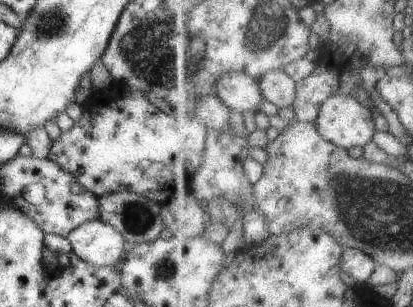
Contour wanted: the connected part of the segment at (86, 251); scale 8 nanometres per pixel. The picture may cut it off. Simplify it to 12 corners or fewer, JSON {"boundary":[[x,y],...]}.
{"boundary":[[102,220],[66,239],[81,260],[115,265],[126,242]]}

